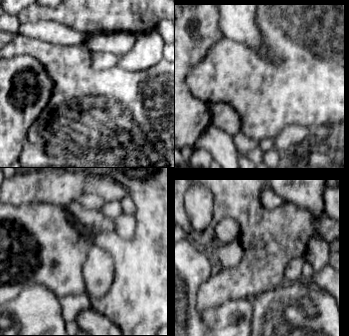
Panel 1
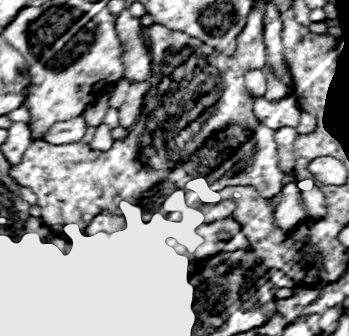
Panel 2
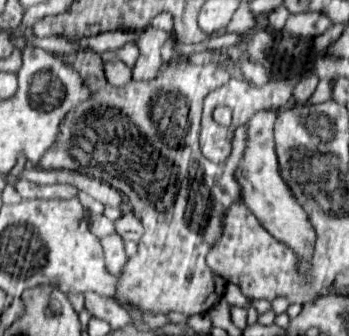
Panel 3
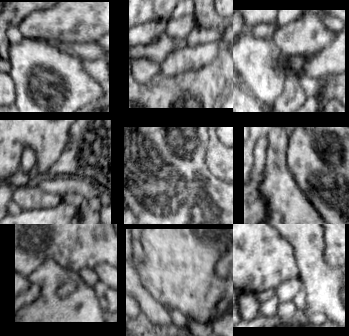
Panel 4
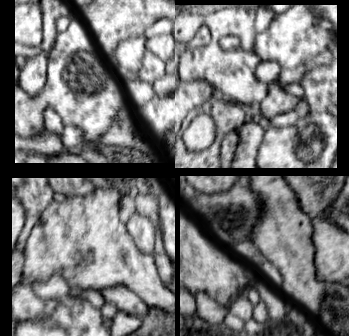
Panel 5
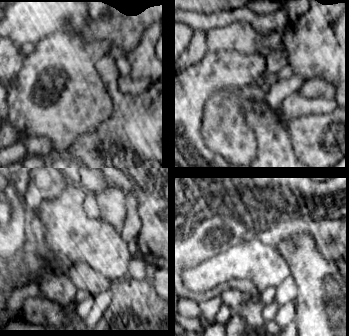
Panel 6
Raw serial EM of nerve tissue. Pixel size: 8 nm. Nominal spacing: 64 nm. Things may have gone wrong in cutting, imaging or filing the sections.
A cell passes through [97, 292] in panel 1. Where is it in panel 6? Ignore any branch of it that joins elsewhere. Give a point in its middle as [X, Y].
[112, 206]

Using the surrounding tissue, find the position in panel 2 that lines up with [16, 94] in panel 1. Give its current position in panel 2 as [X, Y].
[208, 5]

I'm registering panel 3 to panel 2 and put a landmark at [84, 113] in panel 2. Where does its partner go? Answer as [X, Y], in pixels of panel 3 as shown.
[100, 242]

